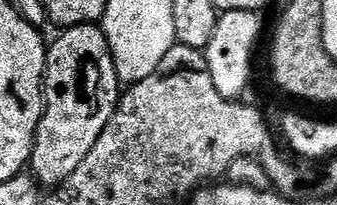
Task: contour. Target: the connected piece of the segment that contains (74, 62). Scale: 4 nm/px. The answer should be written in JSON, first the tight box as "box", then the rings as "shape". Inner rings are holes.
{"box":[31,24,123,187],"shape":[[[100,24],[74,25],[58,33],[61,34],[51,41],[45,54],[45,110],[33,140],[31,158],[32,176],[48,187],[62,185],[67,175],[87,159],[87,151],[103,135],[103,127],[107,127],[123,92],[123,82],[117,78]]]}

